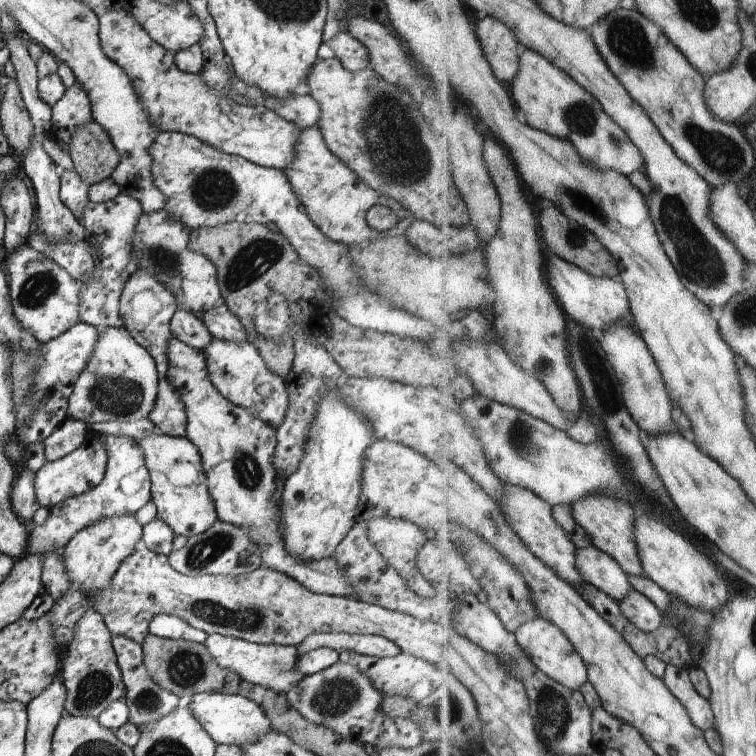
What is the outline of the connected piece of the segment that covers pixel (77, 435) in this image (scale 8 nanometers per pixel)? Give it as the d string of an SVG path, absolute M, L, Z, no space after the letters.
M74 419L61 423L43 442L47 462L54 462L74 452L84 442L87 429L85 423Z

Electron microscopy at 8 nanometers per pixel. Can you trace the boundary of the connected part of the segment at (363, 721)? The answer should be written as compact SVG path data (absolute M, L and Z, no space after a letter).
M341 663L332 664L328 668L306 676L302 679L288 694L288 706L295 708L304 718L307 718L315 725L322 725L331 728L335 733L342 735L348 740L354 741L360 745L372 744L379 749L392 747L408 747L413 749L417 746L420 739L419 730L408 731L404 729L398 720L391 719L381 711L381 702L383 696L372 686L370 679L360 669L351 664Z

